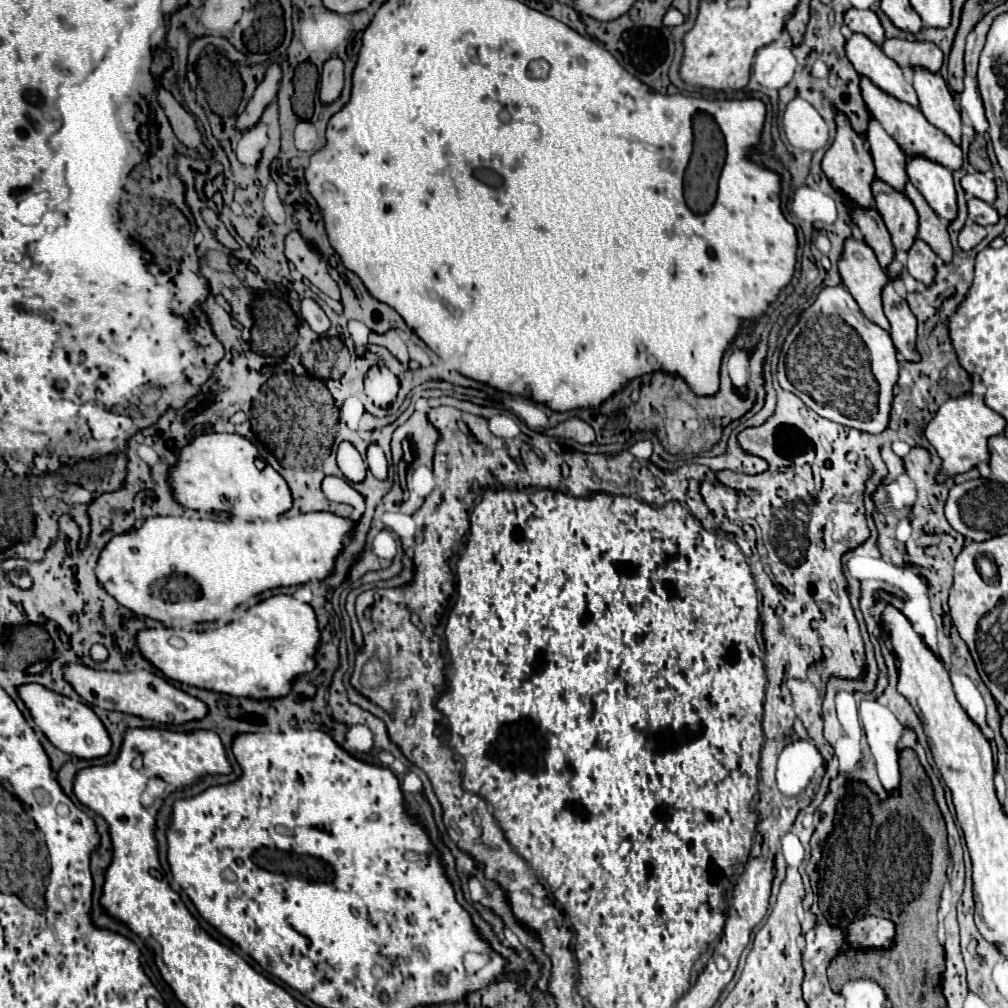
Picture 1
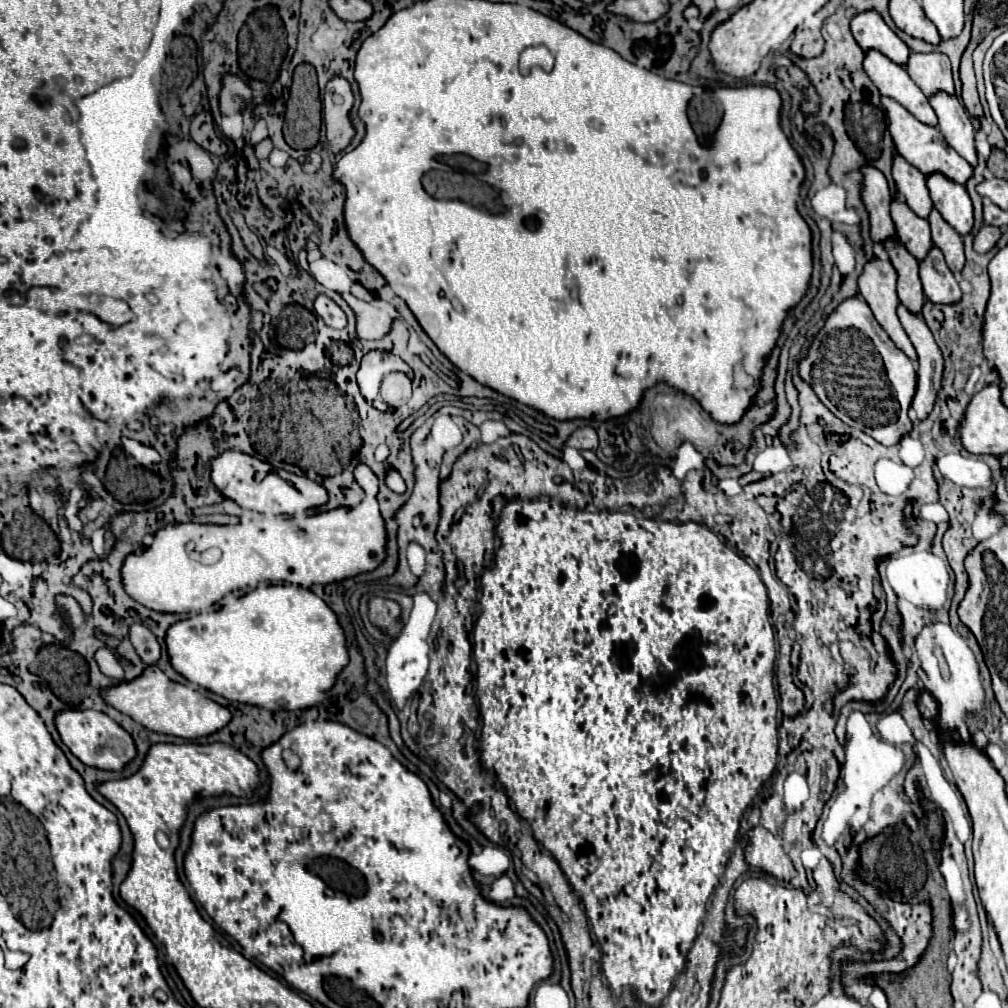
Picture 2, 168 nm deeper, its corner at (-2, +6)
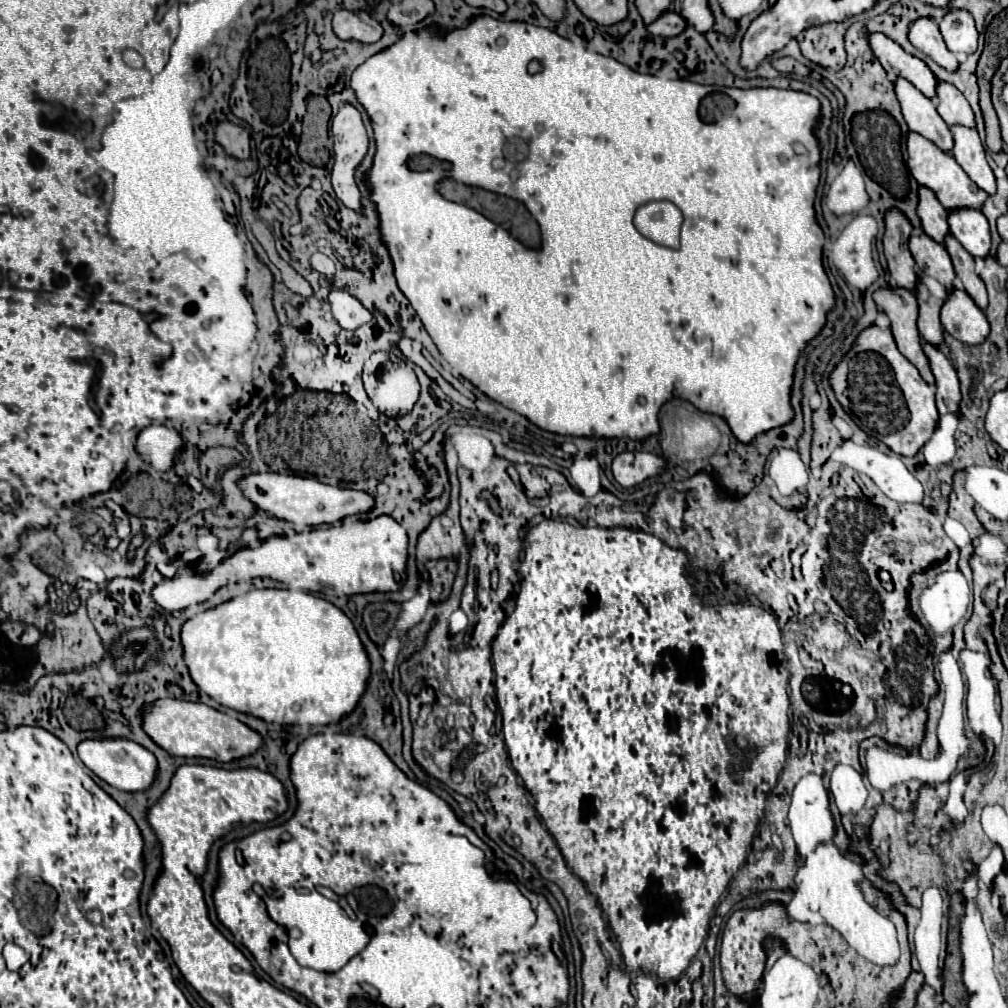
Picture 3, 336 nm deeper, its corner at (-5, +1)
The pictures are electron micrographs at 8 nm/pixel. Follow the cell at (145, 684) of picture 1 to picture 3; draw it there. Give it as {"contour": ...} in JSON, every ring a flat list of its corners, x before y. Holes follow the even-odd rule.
{"contour":[[161,699,141,709,143,731,167,753,179,757,205,757,217,761,231,761,243,755,251,755,261,747,261,737,243,725,239,719,229,717,203,703]]}

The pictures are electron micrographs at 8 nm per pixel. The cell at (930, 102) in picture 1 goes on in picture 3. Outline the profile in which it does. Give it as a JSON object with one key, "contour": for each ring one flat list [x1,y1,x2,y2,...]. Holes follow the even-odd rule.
{"contour":[[951,125,951,133,955,145,951,149,955,161,963,167,963,171,989,195,995,193,995,177,985,159,983,143,975,129,965,129,963,125]]}

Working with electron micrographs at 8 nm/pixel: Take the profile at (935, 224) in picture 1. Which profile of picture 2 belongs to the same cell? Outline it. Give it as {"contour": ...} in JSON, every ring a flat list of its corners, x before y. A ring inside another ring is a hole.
{"contour":[[932,210,930,218,930,228,932,228,932,240,934,246,942,250,948,268,954,274,960,274,964,268,964,242,962,236,958,236,958,232,954,232,954,228,950,228,950,224,946,224,946,220,942,220,938,210]]}

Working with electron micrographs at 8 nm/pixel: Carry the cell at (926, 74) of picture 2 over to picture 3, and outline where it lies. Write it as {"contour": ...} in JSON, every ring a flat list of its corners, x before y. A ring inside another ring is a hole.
{"contour":[[937,79,937,95,935,95,933,103,935,103,937,113,943,117,943,121,947,125,959,123,965,127,975,127,973,111,969,107,967,99,963,97,963,93,955,85,951,85,943,79]]}

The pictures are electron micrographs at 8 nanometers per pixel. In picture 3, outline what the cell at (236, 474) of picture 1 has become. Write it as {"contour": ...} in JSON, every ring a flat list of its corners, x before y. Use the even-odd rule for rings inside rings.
{"contour":[[249,473,249,477,241,477,237,481,241,485,241,493,257,505,259,511,267,513,269,517,283,519,295,525,331,525,341,521,343,517,365,513,373,507,373,499,363,491,351,491,341,487,325,485,317,479,297,477,297,475,281,475,281,473]]}

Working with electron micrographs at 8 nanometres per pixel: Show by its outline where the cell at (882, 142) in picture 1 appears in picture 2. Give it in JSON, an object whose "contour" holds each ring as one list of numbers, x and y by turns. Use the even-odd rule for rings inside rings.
{"contour":[[898,154,894,156,892,176,896,180,898,192,904,196,904,202,910,206,910,210,920,218,928,218,934,204,932,204,928,188,926,188,926,176,922,172,918,172,918,168,914,168,906,160,902,160,902,156,898,156]]}

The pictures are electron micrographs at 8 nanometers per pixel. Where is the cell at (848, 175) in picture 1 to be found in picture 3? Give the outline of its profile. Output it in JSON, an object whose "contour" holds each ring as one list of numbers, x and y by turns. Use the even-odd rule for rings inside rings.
{"contour":[[891,207,885,213,885,235,883,235,883,247,885,247,885,257,887,257,887,267,891,277,899,287,905,287,909,291,915,289,915,261,909,253,907,241,911,235,913,227,907,221,907,217,897,209]]}

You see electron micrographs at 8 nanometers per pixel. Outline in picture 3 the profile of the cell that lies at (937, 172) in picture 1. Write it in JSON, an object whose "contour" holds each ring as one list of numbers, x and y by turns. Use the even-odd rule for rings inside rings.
{"contour":[[953,209,949,213,949,231,975,257,985,257,991,247,989,223,979,209]]}

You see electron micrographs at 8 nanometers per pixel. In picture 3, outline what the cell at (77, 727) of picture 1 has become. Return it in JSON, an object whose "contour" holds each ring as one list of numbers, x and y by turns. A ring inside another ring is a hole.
{"contour":[[105,737,105,739,85,739,77,745,79,759,89,767,99,779,121,791,143,791,157,775,157,759,151,751,127,737]]}

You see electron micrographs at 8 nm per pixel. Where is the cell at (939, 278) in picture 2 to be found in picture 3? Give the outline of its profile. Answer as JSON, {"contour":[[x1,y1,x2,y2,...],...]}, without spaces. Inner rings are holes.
{"contour":[[953,287,953,293,947,293,945,297,945,305,941,307,941,323,955,339,967,345,977,345,989,335,985,313,963,289,957,287]]}

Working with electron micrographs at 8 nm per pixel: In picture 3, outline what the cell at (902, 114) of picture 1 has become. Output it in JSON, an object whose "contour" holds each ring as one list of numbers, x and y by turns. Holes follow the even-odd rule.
{"contour":[[909,131,907,133,907,155,909,155,907,165,909,165,909,171,915,177,915,181,919,185,929,187,947,211,961,209,961,207,981,209,983,201,987,199,987,193,983,189,977,189,977,185,973,185,973,181,969,181,969,175,961,169,961,165,957,165,957,161,947,151,939,149,935,143,921,137,919,133]]}

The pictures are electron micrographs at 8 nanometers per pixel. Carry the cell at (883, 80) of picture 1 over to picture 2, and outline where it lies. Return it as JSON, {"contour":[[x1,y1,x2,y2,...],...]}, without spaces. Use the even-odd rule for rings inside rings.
{"contour":[[866,52,864,70,882,92,882,96,888,96,902,104,922,124,938,126,936,112,932,110,928,98,922,94,922,90,914,84,914,80,902,66,894,64,880,52]]}

